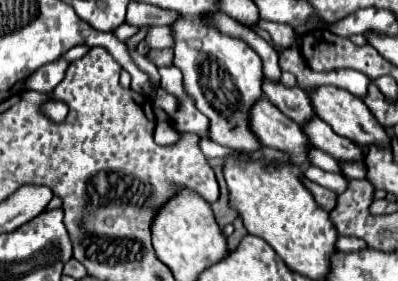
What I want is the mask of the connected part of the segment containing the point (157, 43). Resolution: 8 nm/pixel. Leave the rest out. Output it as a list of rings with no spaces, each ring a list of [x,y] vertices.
[[[151,28],[145,42],[149,44],[149,48],[171,48],[173,46],[173,30],[171,28]]]

